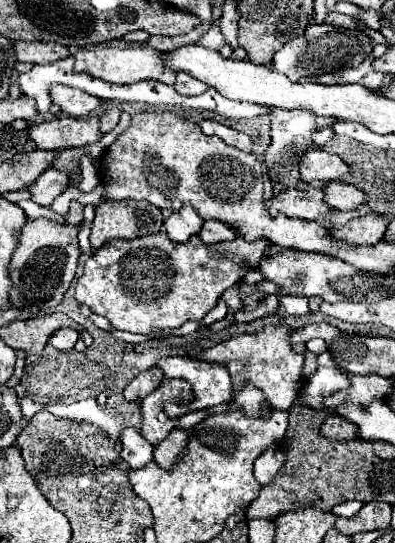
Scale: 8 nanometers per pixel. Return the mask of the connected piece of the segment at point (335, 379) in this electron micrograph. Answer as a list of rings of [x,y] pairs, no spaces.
[[[323,352],[317,358],[317,372],[307,380],[303,388],[301,402],[313,408],[325,408],[325,398],[335,394],[337,390],[345,390],[351,386],[349,374],[339,370],[329,352]]]

